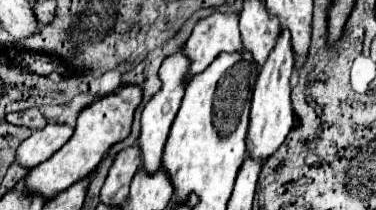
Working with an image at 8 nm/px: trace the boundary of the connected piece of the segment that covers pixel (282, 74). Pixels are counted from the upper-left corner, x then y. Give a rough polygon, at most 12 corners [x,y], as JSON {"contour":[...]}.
{"contour":[[292,37],[260,69],[248,153],[266,161],[292,129]]}

